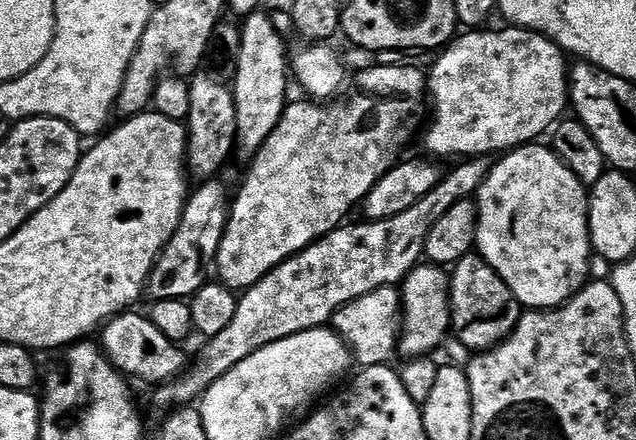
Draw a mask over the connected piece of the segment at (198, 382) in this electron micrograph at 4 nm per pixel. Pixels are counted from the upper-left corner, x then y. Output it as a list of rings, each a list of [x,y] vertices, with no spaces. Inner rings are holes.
[[[475,155],[473,159],[463,159],[457,165],[451,166],[454,168],[447,175],[445,172],[439,178],[437,185],[424,197],[420,197],[420,201],[416,201],[416,205],[404,209],[404,213],[396,213],[396,217],[374,222],[361,221],[362,223],[354,223],[351,227],[349,225],[337,227],[335,231],[328,233],[323,239],[317,239],[315,243],[308,245],[291,259],[286,259],[280,265],[276,265],[276,269],[272,269],[260,281],[256,281],[256,285],[241,292],[236,305],[236,317],[232,317],[232,322],[223,331],[216,333],[216,337],[205,340],[206,348],[199,353],[198,360],[195,363],[193,360],[188,369],[183,371],[178,378],[161,384],[155,390],[158,392],[154,395],[154,403],[158,406],[159,416],[165,417],[179,407],[201,400],[206,390],[220,377],[224,377],[224,373],[228,373],[233,367],[240,365],[240,361],[252,357],[252,353],[264,349],[264,345],[272,345],[272,341],[280,341],[284,337],[304,333],[313,327],[325,327],[333,320],[334,315],[350,302],[381,287],[393,287],[401,284],[406,276],[419,266],[426,249],[426,238],[432,225],[440,217],[444,217],[444,213],[448,213],[448,209],[452,209],[452,205],[456,205],[456,201],[477,196],[480,185],[488,177],[491,166],[492,159],[488,155]]]

